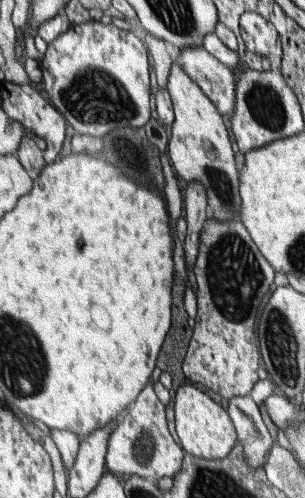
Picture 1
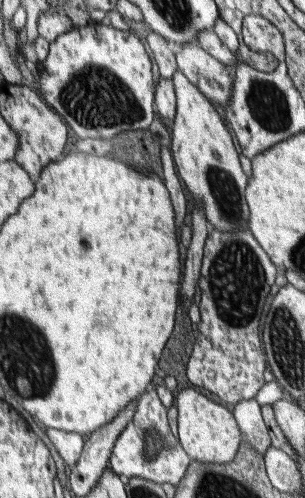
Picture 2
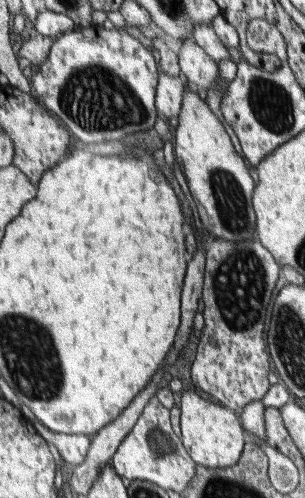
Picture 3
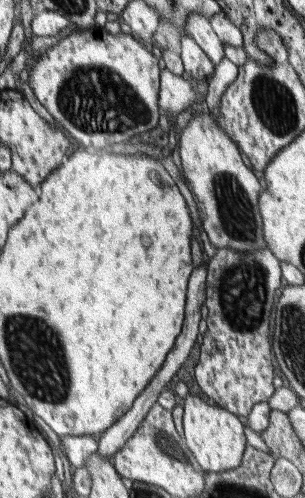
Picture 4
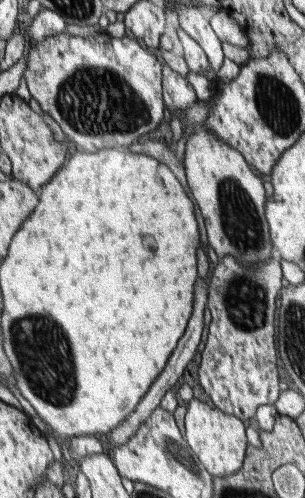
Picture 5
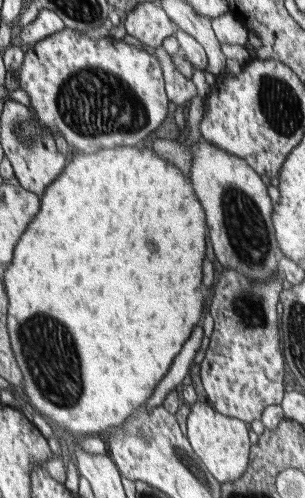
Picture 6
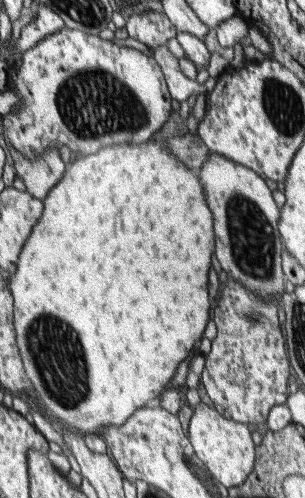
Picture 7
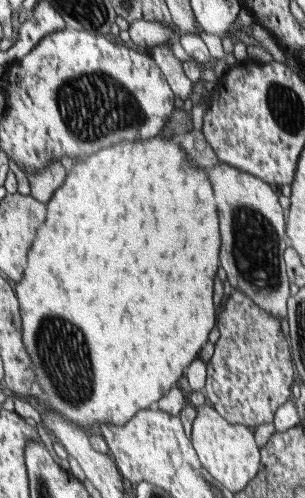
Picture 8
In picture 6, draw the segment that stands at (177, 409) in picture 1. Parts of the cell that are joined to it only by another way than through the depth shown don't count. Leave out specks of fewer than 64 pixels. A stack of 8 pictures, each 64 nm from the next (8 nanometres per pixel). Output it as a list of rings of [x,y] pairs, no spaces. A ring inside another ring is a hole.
[[[197,400],[189,406],[191,406],[191,410],[187,416],[185,432],[187,432],[189,444],[193,444],[193,452],[197,452],[197,456],[201,456],[201,460],[205,462],[205,468],[209,468],[209,472],[215,476],[217,482],[241,478],[249,466],[249,462],[247,462],[249,440],[247,440],[247,428],[243,424],[243,420],[225,416],[225,414],[217,412],[215,408],[209,408],[207,404],[201,404]]]

